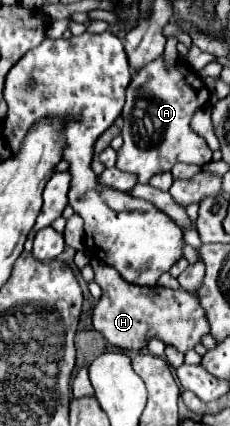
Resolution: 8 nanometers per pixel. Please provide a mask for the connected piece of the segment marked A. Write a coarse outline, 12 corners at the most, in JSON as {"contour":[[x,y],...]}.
{"contour":[[163,58],[127,88],[117,168],[147,184],[207,164],[207,86]]}

